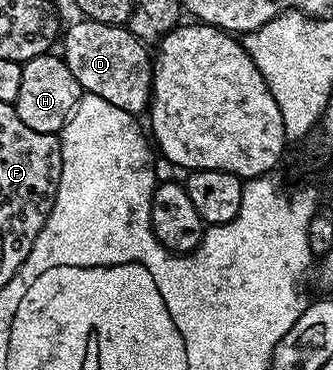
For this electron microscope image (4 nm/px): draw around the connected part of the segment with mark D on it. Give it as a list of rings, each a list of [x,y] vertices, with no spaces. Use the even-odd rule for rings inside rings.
[[[79,20],[62,34],[62,57],[74,72],[84,94],[102,96],[110,104],[137,116],[149,109],[152,101],[153,55],[145,43],[139,42],[129,32],[127,25],[98,23]],[[149,50],[149,54],[148,54]]]

